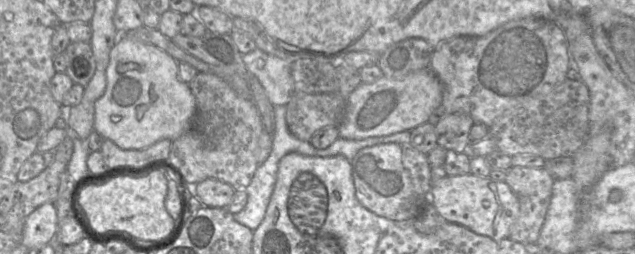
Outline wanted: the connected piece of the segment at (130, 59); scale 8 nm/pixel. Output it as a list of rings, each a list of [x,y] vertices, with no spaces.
[[[120,34],[110,51],[106,69],[106,89],[95,102],[94,130],[121,149],[143,149],[156,142],[177,139],[187,132],[196,113],[195,97],[189,85],[179,78],[179,62],[160,48]]]

